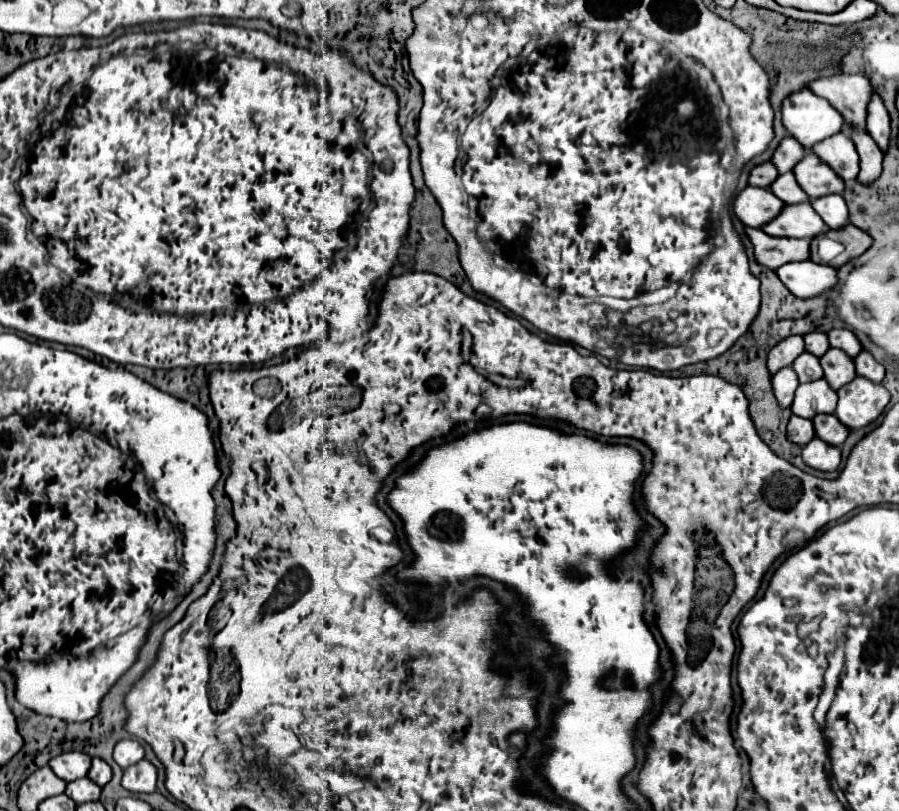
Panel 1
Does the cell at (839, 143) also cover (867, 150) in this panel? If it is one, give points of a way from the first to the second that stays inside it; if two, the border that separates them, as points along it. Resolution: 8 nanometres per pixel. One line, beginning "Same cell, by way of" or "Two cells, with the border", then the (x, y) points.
Two cells, with the border (845, 129), (848, 131), (850, 138), (852, 139), (852, 142), (854, 143), (856, 150), (858, 151), (859, 174), (856, 180)

